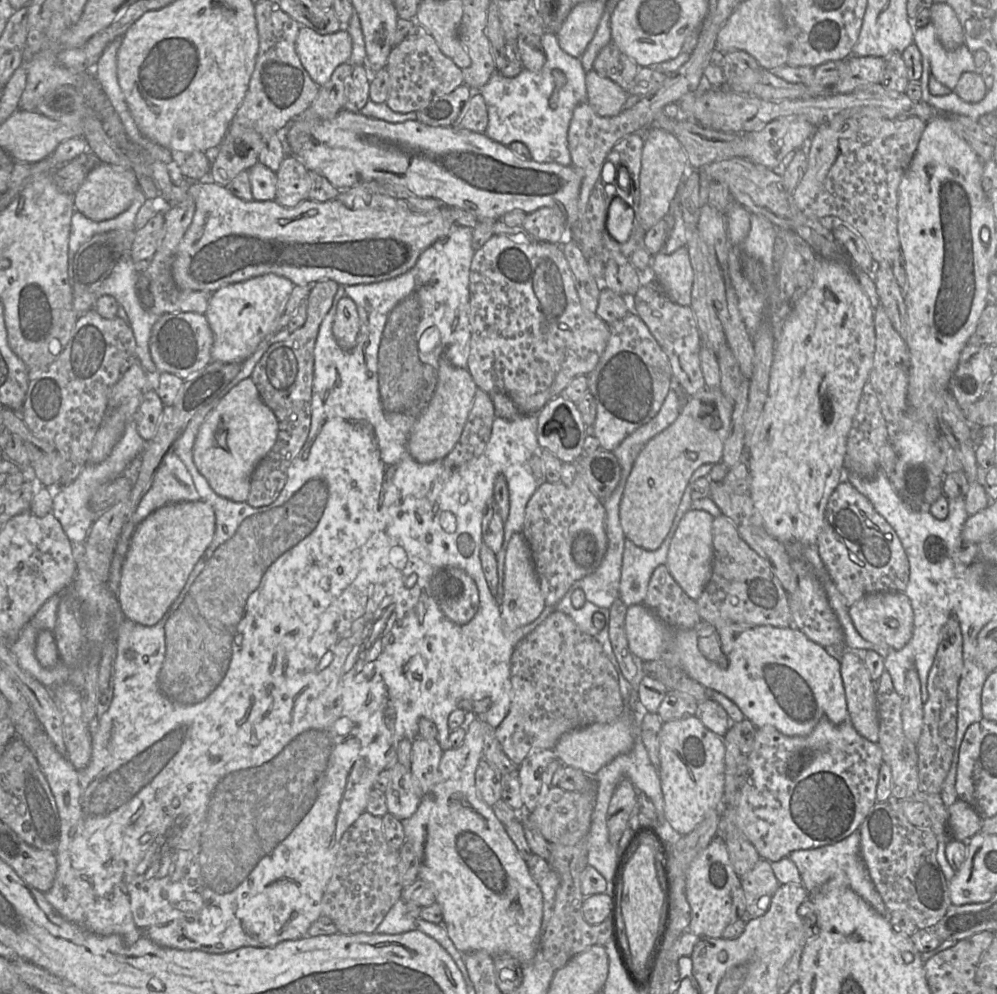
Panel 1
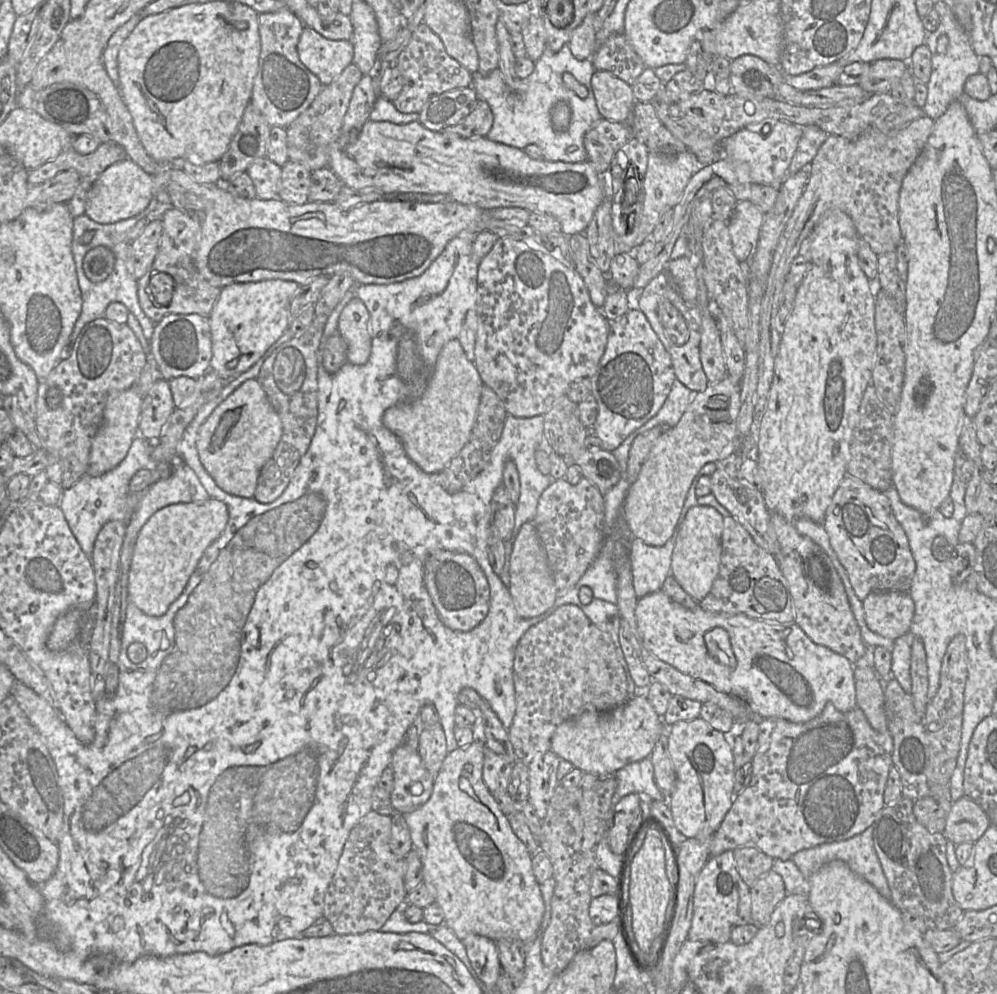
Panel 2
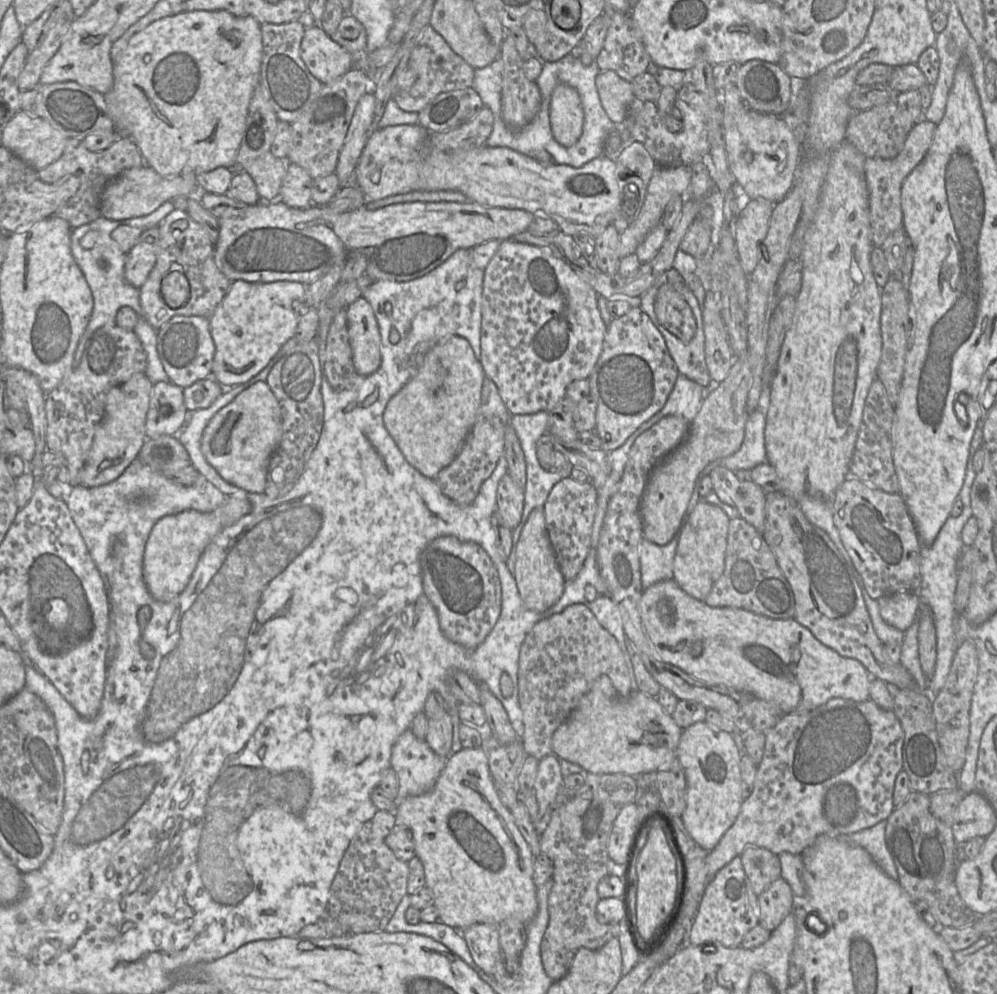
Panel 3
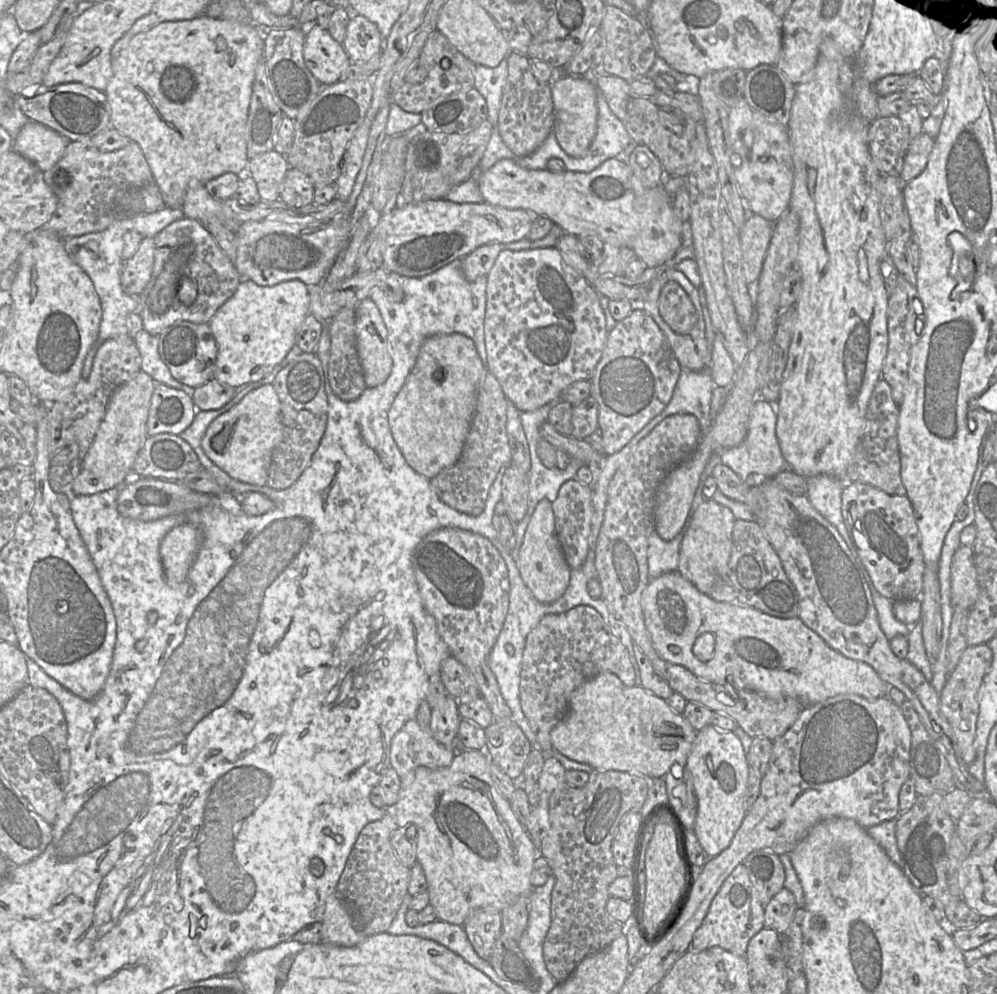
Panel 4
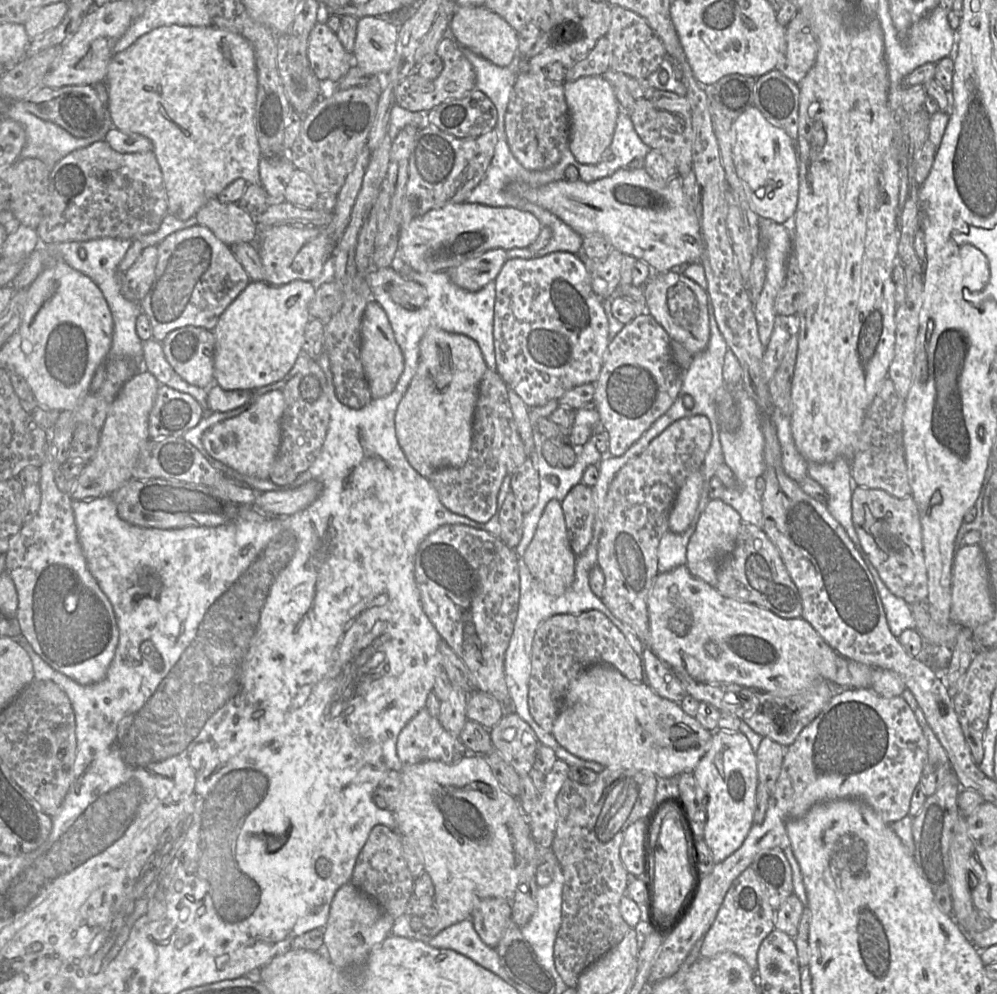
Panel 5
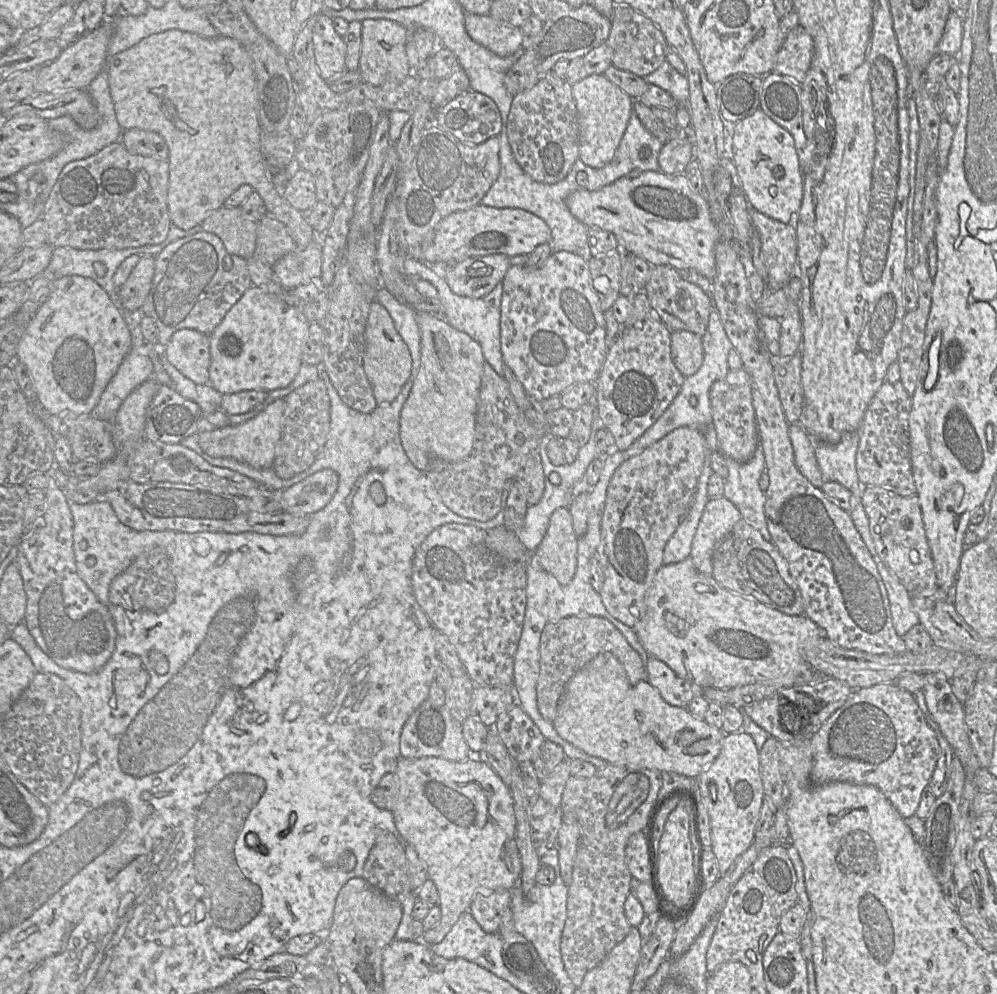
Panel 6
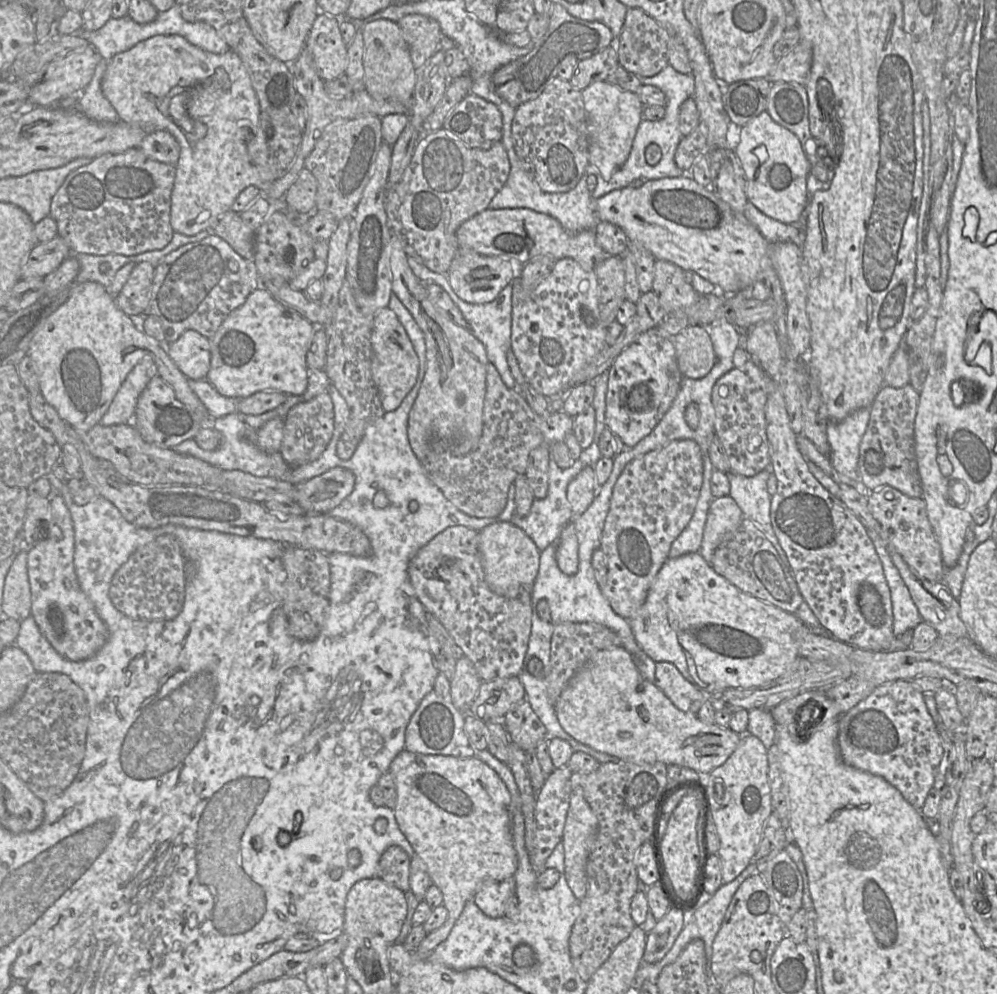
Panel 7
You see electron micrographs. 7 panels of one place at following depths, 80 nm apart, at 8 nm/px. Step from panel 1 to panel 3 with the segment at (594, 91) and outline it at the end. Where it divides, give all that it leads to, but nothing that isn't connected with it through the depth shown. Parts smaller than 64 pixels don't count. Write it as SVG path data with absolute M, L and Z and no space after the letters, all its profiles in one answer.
M605 70L597 75L595 84L609 119L618 126L624 126L630 103L636 98L632 82L622 79L612 70Z

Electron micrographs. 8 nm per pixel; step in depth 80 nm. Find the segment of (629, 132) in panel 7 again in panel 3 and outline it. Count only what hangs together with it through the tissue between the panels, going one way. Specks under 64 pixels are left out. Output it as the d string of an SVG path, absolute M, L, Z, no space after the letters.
M564 83L557 85L552 94L549 116L556 141L564 147L575 145L584 124L583 107L577 89Z

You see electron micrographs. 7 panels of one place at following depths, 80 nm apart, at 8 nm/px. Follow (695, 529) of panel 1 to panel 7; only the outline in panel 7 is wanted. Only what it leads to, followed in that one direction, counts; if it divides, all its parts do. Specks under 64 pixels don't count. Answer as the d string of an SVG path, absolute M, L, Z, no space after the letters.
M723 496L711 501L699 549L700 555L708 563L714 551L730 532L736 530L744 519L743 513L733 498Z

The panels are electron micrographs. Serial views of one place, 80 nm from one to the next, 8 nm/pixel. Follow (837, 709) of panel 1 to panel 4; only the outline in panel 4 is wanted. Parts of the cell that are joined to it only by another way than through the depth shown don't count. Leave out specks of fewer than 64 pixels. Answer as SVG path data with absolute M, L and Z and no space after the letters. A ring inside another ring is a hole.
M678 571L664 573L654 579L651 579L641 597L641 606L644 614L644 622L651 639L652 645L659 656L676 665L681 665L693 673L696 677L706 682L713 683L731 683L735 687L744 690L755 691L770 697L793 697L800 700L805 706L814 705L825 701L828 698L839 694L856 694L869 700L887 697L889 685L883 681L875 670L867 663L853 660L843 656L838 651L832 649L827 643L814 631L808 628L799 618L778 618L761 612L753 607L741 605L738 603L717 602L709 595L703 594ZM703 633L710 633L714 636L715 648L712 657L707 661L699 660L693 654L693 645L696 639Z

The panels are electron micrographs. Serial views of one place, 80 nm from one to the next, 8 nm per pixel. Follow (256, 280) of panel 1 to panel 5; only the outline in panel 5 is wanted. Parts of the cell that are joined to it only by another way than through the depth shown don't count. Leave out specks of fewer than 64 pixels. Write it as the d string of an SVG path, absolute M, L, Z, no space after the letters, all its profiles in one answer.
M303 280L282 286L250 281L221 314L212 331L215 337L214 383L224 390L255 390L283 379L302 353L305 329L311 318L308 308L315 296L316 286L316 283Z

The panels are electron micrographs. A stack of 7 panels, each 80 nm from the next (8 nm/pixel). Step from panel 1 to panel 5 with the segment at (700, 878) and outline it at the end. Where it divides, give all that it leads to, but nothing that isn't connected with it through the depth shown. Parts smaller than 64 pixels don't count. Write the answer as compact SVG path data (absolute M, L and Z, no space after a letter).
M746 868L727 891L716 917L702 938L702 958L712 958L724 952L741 957L756 975L757 955L762 941L775 929L775 910L769 905L767 894L755 871Z

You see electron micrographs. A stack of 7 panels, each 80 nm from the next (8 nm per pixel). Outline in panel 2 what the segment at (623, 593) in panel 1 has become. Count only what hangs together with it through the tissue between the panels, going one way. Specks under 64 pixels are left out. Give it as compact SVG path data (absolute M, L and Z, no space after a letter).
M697 481L692 482L675 530L663 546L649 546L640 539L631 539L629 559L633 588L638 599L660 590L665 579L671 575L671 559L677 534L688 510L697 505Z

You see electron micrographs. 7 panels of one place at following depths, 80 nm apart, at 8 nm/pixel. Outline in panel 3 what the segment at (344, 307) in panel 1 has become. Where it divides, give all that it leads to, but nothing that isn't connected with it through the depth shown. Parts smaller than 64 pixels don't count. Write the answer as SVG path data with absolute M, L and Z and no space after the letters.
M363 297L346 307L349 342L356 372L367 376L381 365L381 336L370 303Z

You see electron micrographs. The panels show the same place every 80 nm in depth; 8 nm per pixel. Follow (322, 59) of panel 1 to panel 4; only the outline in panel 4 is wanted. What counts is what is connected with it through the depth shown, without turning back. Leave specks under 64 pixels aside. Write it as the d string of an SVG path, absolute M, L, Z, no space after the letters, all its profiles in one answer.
M316 22L304 32L303 57L307 68L321 85L340 81L351 64L344 46Z

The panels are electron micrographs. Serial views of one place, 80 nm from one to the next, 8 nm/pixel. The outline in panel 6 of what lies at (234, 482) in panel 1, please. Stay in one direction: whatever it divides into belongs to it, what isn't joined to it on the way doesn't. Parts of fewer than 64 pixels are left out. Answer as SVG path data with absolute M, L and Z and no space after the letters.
M276 399L268 404L254 418L238 425L221 428L204 426L198 433L201 449L212 457L230 457L258 469L270 468L275 450L281 437L284 399Z

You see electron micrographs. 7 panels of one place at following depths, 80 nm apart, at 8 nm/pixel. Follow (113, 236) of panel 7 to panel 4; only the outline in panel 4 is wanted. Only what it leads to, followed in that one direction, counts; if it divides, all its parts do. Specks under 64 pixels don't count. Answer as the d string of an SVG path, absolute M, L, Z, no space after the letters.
M91 140L69 141L61 159L44 172L44 181L58 200L55 213L44 227L64 240L104 231L119 219L114 208L118 191L155 182L145 155L135 141L122 149L102 152Z

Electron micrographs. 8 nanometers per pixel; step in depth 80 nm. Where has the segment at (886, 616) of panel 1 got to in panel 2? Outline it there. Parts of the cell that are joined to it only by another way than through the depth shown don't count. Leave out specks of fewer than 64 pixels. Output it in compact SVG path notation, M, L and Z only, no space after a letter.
M873 592L862 601L867 627L896 641L910 631L915 604L908 592Z

